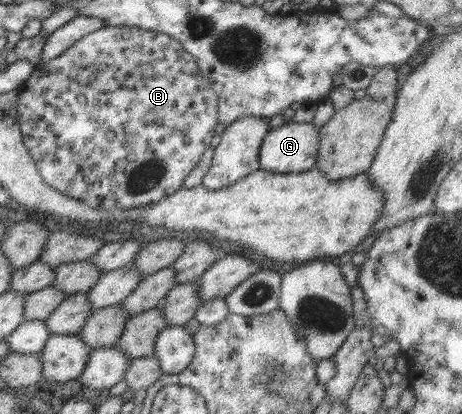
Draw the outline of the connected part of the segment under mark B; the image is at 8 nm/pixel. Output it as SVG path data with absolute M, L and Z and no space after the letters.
M106 25L85 34L59 57L35 64L19 91L19 129L41 177L93 209L149 206L173 195L209 149L219 122L217 94L181 42L131 25Z

